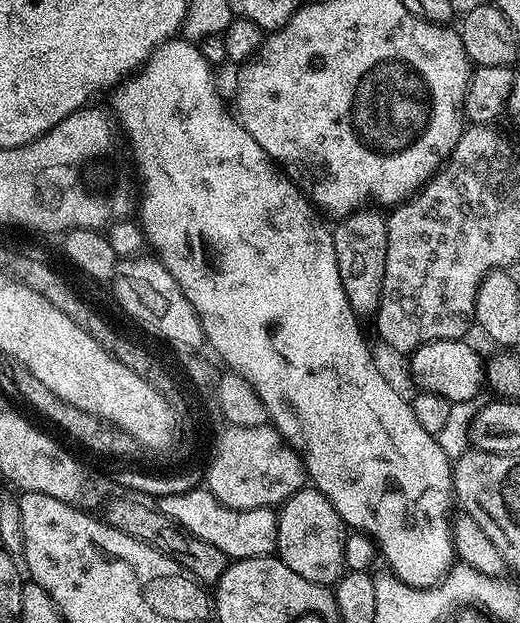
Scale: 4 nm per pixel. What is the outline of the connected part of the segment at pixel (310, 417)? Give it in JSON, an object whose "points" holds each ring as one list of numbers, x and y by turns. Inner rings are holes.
{"points":[[171,39,163,43,163,45,159,45,158,48,155,49,154,54,146,60,145,65,141,66,141,68,139,68,129,79,123,80,121,83,115,85,112,90,112,96,114,96,114,113,112,112,112,117,117,124,118,121,122,124,122,129,126,132,127,139,130,140,130,153,134,156,134,165,138,168,138,177,142,180,142,193,140,189,140,200,136,205,136,217,142,226,142,235,145,244,147,246,151,245,151,247,155,249,151,250,153,250,156,254,158,260,162,262,162,266,170,272,172,279,176,279,176,283,180,287,180,291,184,291,184,295,188,299,188,303,192,303,192,307,196,311,196,315,202,324,202,336,205,344,207,346,210,344,211,347,218,352,219,359,226,364,225,368,229,370,229,372,239,373,239,375,244,379,248,379,248,383,252,383,252,387,260,395,260,399,264,399,264,407,268,407,268,415,270,416,273,428,277,429,279,435,281,435,282,438,284,438,285,441,289,443,290,446,296,450,296,452,298,452,299,457,302,459,302,464,306,467,307,478,309,478,312,482,313,488,319,489,319,491,323,493,328,500,330,500,332,507,336,507,336,511,340,515,340,519,343,523,345,523,351,530,364,533,366,536,374,538,374,544,377,552,380,554,381,560,383,557,383,559,390,564,387,566,389,572,393,573,394,576,399,577,402,581,418,588,425,588,437,584,447,570,451,568,452,562,455,560,454,544,450,538,450,516,452,513,452,508,450,509,450,501,452,505,452,494,454,491,451,458,446,458,446,453,442,450,441,443,438,442,441,440,439,440,435,434,424,431,424,427,420,427,420,423,416,420,416,415,412,415,410,401,407,400,407,398,402,398,401,395,398,394,392,386,390,386,389,379,382,374,381,367,374,362,374,357,370,354,370,345,366,342,366,337,362,334,361,327,358,326,358,324,360,324,360,318,353,313,352,307,349,306,348,296,344,293,344,284,341,283,340,272,337,266,336,252,333,246,331,226,326,226,325,223,321,221,323,218,320,216,319,210,312,204,310,198,307,197,306,194,303,193,302,190,286,176,285,172,283,172,274,160,271,159,271,157,269,157,269,155,264,151,264,147,260,147,260,143,256,143,256,139,252,139,252,135,248,135,246,128,242,126,241,121,239,121,237,116,235,116,232,112,228,101,228,106,226,106,226,101,222,98,222,93,218,90,217,83,214,82,214,73,215,70,204,59,204,55,200,55,197,44,195,44,193,40]]}

